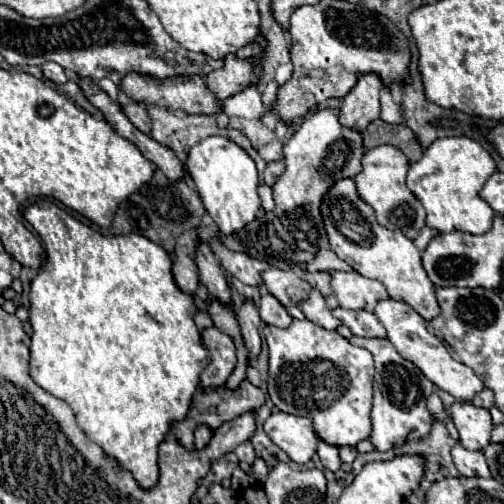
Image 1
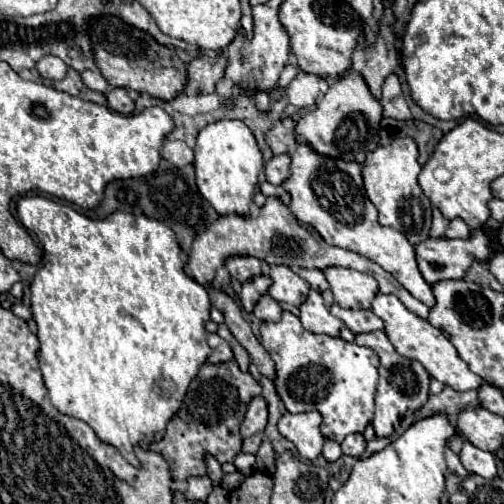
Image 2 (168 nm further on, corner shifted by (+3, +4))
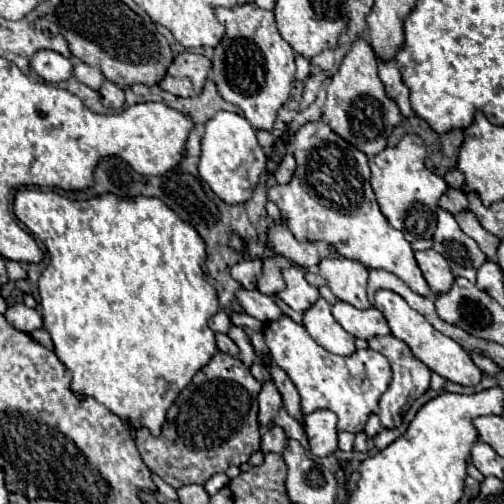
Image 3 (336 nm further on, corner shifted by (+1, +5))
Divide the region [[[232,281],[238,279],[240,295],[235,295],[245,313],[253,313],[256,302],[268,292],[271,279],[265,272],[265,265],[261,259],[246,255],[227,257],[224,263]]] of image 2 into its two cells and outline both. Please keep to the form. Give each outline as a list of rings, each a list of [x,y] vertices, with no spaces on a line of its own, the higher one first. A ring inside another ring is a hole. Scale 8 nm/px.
[[[246,255],[227,257],[224,266],[228,269],[232,281],[238,279],[238,285],[265,273],[265,265],[261,259]]]
[[[266,272],[263,275],[259,275],[258,278],[250,279],[239,285],[240,295],[235,295],[238,299],[239,304],[241,304],[241,309],[245,313],[253,313],[254,306],[256,302],[260,300],[260,297],[268,292],[270,288],[271,279],[267,276]]]

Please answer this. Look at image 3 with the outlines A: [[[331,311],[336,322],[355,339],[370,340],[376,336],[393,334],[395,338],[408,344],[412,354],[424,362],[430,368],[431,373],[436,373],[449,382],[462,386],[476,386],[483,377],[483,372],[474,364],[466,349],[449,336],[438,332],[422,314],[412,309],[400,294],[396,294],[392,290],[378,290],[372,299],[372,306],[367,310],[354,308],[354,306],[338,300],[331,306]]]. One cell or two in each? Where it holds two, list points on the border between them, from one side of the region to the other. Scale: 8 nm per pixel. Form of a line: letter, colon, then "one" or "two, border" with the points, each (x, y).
A: two, border (372, 306), (381, 313), (391, 332)

